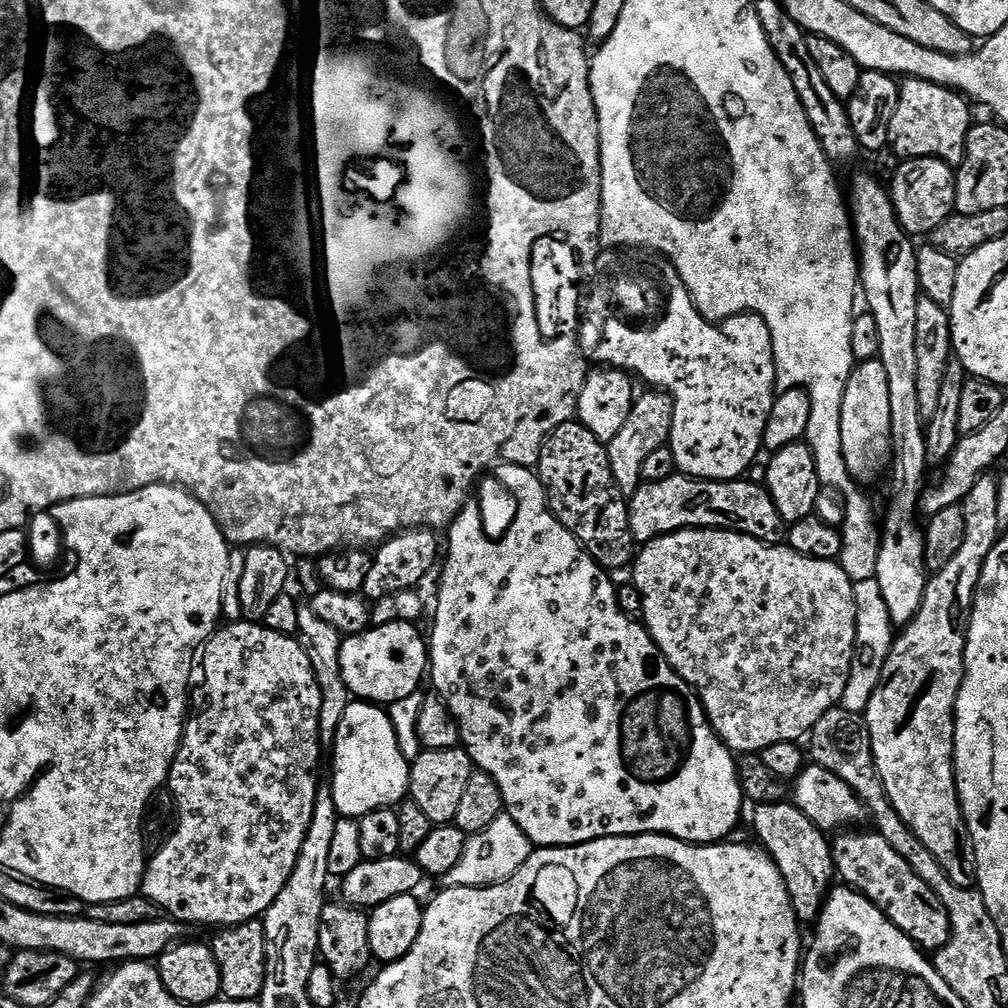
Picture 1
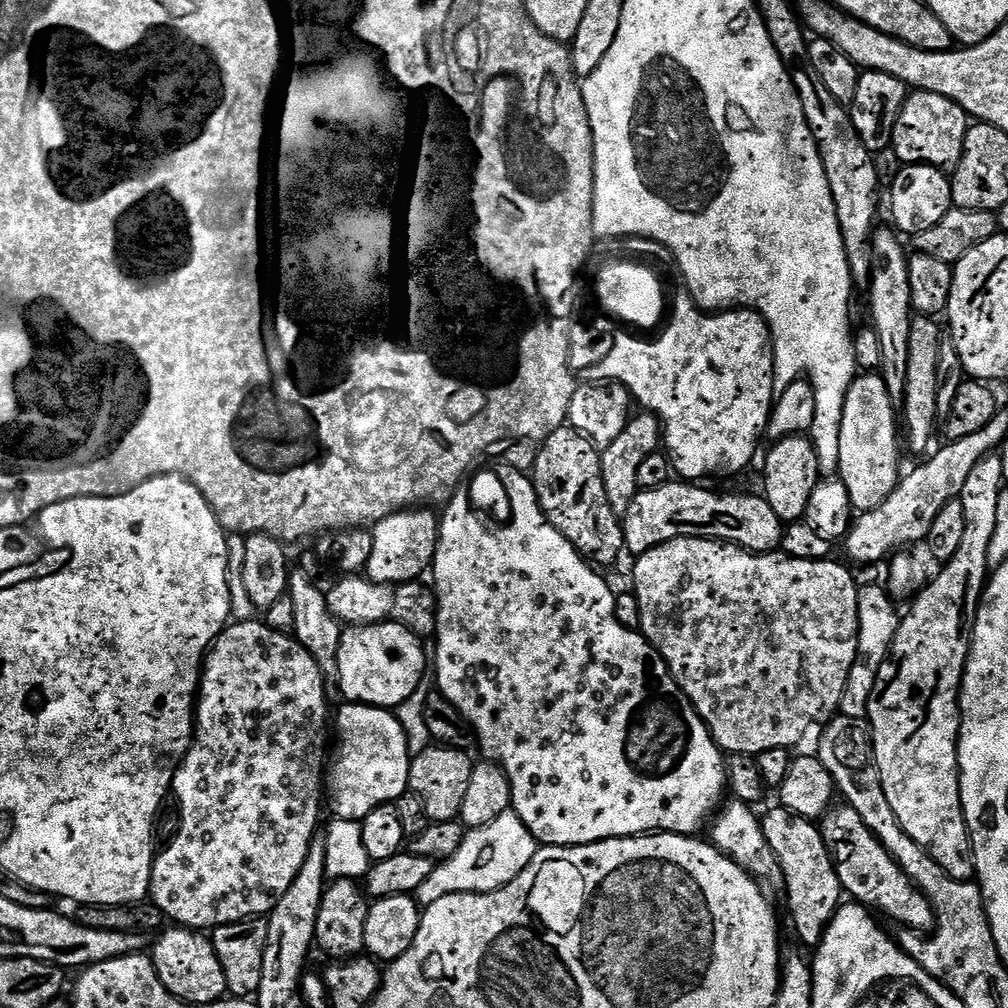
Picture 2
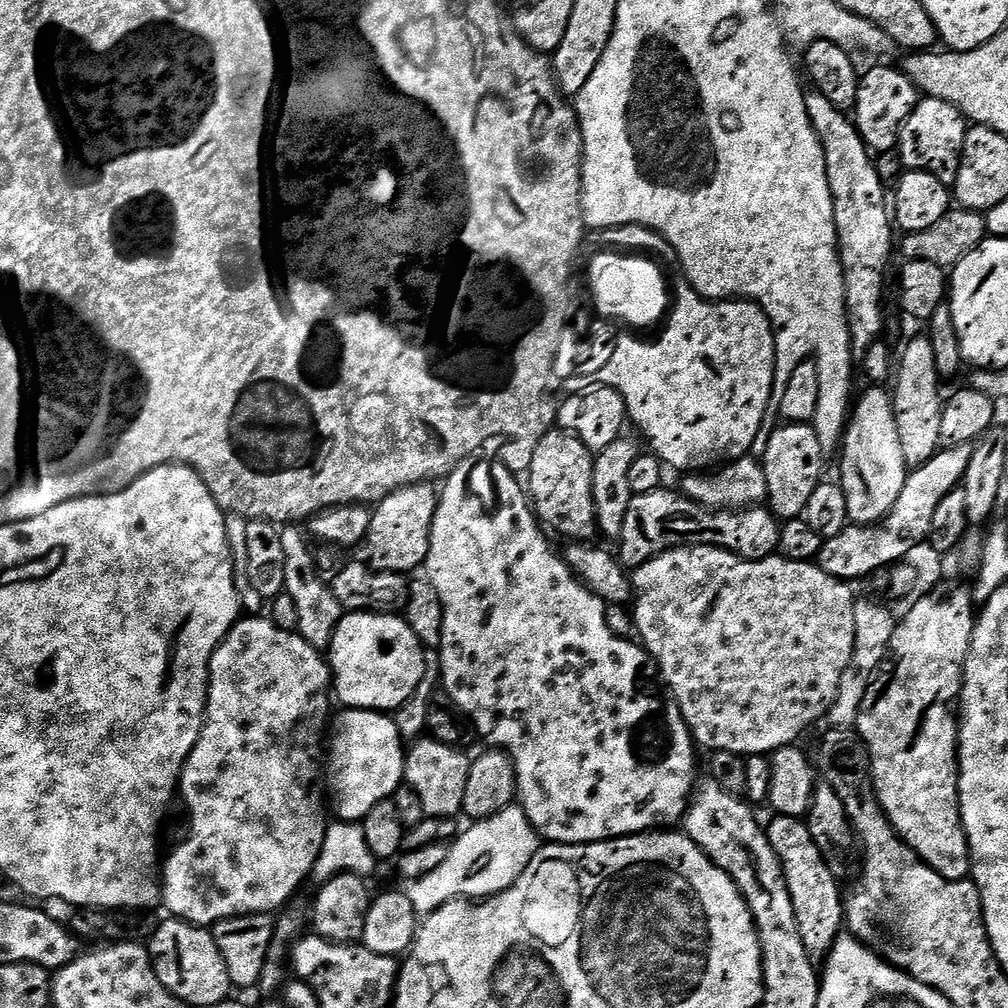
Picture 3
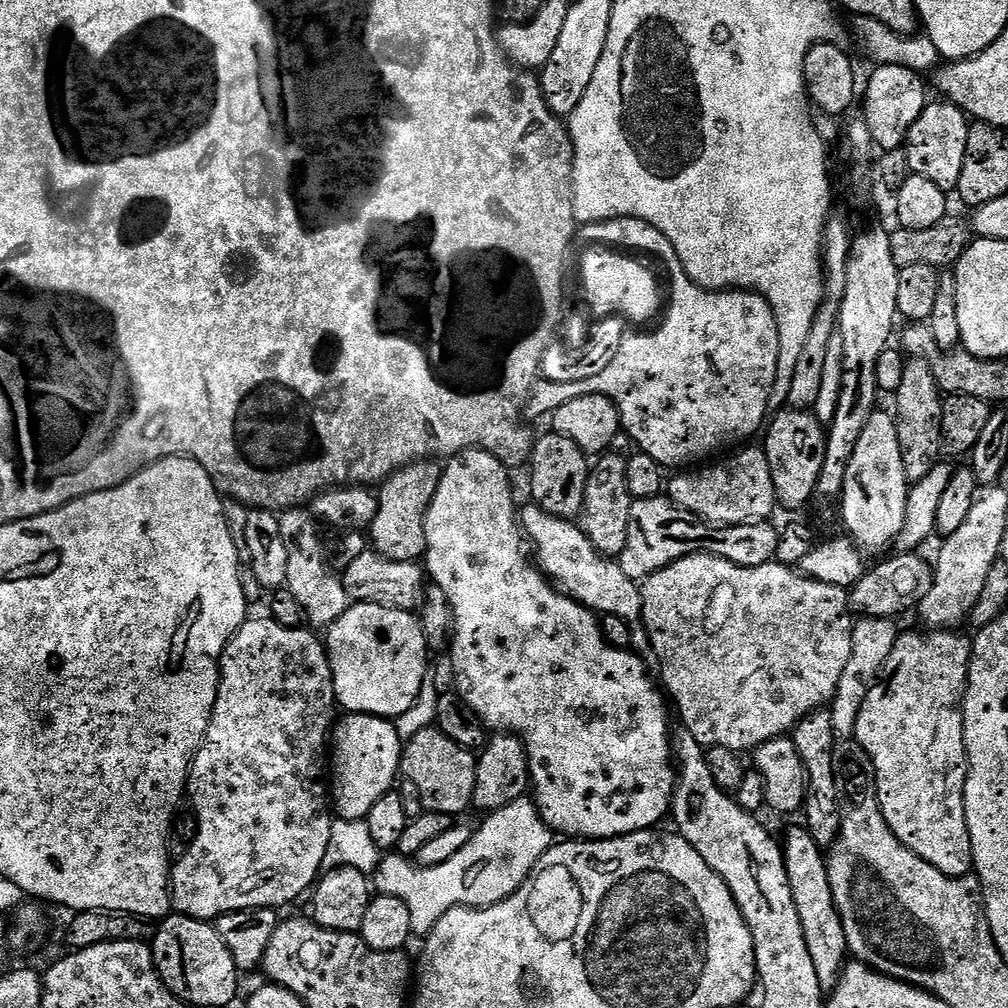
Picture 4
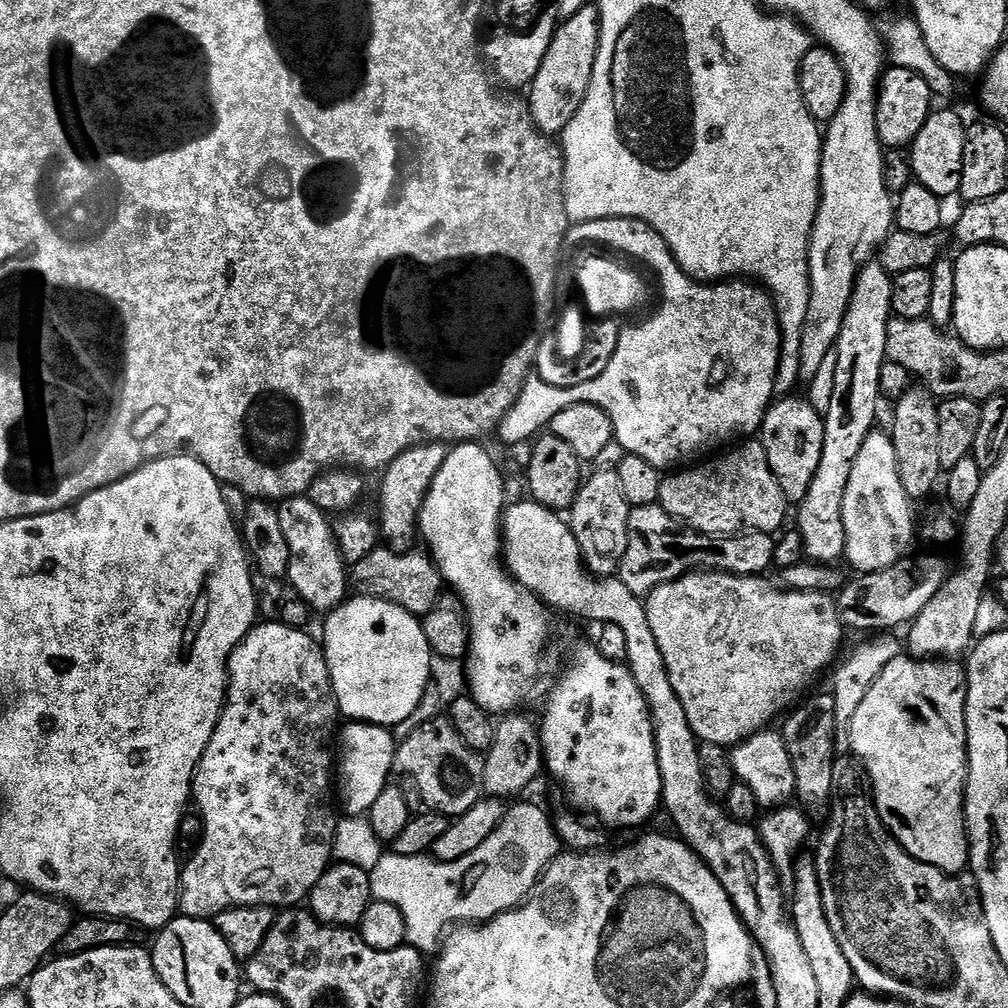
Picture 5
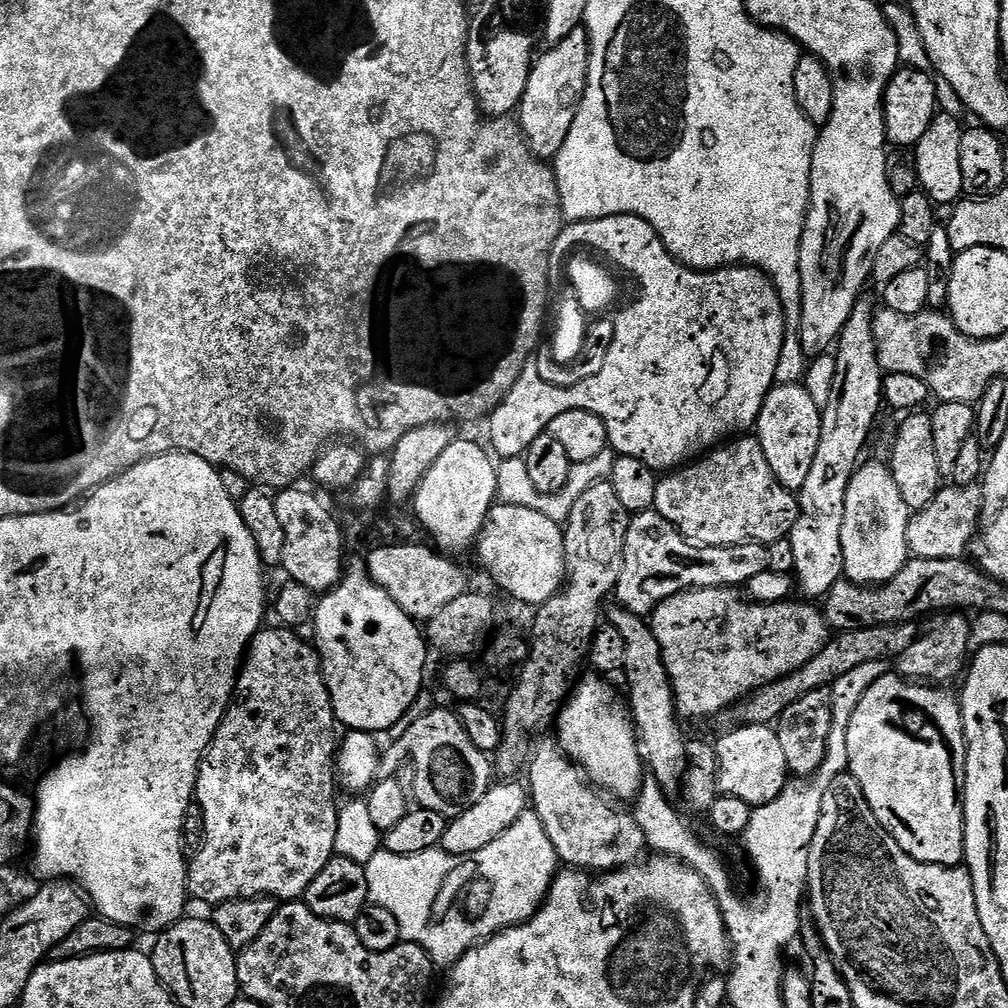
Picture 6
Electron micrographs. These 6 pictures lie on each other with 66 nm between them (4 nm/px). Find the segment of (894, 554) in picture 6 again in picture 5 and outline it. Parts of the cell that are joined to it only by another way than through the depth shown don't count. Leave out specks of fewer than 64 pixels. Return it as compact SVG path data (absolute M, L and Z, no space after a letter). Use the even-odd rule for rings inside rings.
M873 430L866 438L866 442L862 442L862 450L858 450L858 458L854 458L854 470L850 470L850 482L846 482L846 498L842 502L842 522L846 530L846 550L844 551L847 563L852 563L857 573L877 572L878 570L886 570L890 566L894 566L894 562L898 562L909 551L908 543L912 540L912 508L914 502L906 494L906 490L902 487L902 478L898 478L898 458L894 455L894 442L891 435L887 431Z

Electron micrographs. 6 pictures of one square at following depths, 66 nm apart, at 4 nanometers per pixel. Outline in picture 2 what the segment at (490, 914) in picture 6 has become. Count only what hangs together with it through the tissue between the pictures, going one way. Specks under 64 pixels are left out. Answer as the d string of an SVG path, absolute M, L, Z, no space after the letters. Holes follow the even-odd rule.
M509 810L494 818L490 826L471 829L456 853L433 867L430 878L426 878L426 882L422 882L420 887L419 903L427 906L438 902L438 898L446 898L455 892L497 892L514 878L518 878L518 874L522 874L522 870L532 861L537 851L536 840L530 830L526 830L522 818Z

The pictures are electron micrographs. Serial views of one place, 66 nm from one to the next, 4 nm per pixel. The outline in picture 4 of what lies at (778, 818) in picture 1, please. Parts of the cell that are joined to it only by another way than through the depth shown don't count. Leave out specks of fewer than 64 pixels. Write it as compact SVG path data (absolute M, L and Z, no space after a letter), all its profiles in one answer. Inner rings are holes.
M803 826L790 829L785 834L784 840L782 836L782 847L794 906L798 910L798 918L802 922L802 930L806 938L806 950L810 950L810 958L814 962L814 971L818 973L818 982L822 990L826 994L831 994L840 981L840 974L844 970L850 953L840 915L834 906L834 898L830 890L826 856L818 846L818 842L810 838L808 829Z

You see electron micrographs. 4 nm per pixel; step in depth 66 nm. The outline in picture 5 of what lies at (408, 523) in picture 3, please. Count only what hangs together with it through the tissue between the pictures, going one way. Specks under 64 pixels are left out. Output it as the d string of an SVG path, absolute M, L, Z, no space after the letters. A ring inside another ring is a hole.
M443 443L419 444L394 458L383 473L384 481L380 484L380 516L378 523L387 547L395 552L407 552L418 540L420 511L424 505L426 494L438 474L442 470L442 462L446 462L449 449Z

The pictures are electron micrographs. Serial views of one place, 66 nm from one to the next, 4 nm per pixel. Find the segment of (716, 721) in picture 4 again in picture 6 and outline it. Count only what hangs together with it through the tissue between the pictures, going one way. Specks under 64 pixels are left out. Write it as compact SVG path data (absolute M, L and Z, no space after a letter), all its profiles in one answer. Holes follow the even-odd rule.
M692 588L666 598L651 614L652 633L658 638L664 665L672 679L676 706L685 717L708 720L719 712L727 713L757 688L773 684L806 666L810 658L828 645L830 629L823 611L812 605L815 603L757 604L738 593L736 588Z

